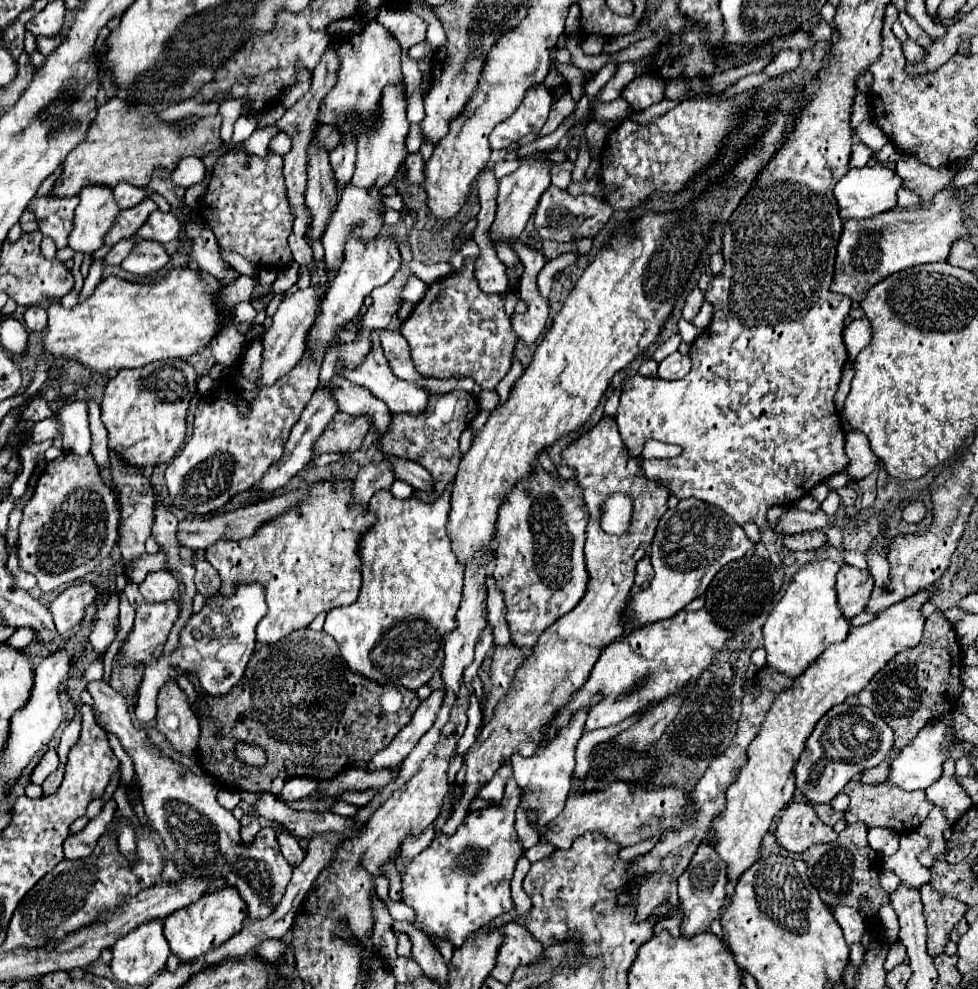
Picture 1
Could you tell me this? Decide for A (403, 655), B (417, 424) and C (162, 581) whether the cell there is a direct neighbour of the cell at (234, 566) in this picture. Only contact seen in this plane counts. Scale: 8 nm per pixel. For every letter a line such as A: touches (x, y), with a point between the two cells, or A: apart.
A: touches (361, 563)
B: apart
C: apart

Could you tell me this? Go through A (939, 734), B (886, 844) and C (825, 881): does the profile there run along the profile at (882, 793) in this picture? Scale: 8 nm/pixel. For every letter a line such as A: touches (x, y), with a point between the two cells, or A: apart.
A: touches (903, 788)
B: touches (886, 827)
C: touches (860, 821)

